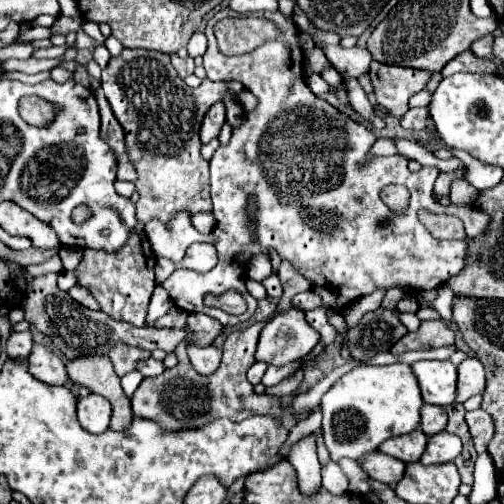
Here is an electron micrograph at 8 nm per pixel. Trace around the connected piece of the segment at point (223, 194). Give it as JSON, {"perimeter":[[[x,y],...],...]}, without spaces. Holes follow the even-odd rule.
{"perimeter":[[[226,7],[217,11],[207,23],[205,35],[209,39],[209,47],[207,47],[207,53],[203,55],[203,67],[207,69],[207,77],[211,81],[239,81],[239,83],[243,83],[243,87],[249,89],[259,99],[259,105],[247,115],[247,123],[243,123],[241,129],[233,131],[229,145],[219,147],[215,151],[213,159],[209,161],[211,163],[211,187],[213,187],[211,199],[213,199],[213,209],[215,209],[215,219],[217,219],[215,229],[209,235],[201,235],[191,225],[191,217],[187,211],[179,211],[169,221],[169,229],[163,223],[157,223],[157,219],[153,219],[153,223],[145,225],[147,239],[149,239],[155,255],[159,255],[159,257],[169,257],[173,261],[181,261],[185,257],[187,247],[191,243],[197,243],[197,241],[211,243],[217,249],[219,263],[211,271],[199,273],[193,269],[177,269],[171,273],[169,279],[165,279],[161,283],[167,289],[169,297],[175,301],[175,305],[187,313],[199,313],[201,299],[207,293],[221,295],[227,289],[237,289],[247,301],[247,311],[243,315],[211,313],[211,317],[219,319],[221,325],[225,325],[225,327],[247,321],[255,313],[255,307],[257,307],[257,301],[245,289],[247,263],[251,261],[251,257],[255,253],[269,253],[269,247],[275,247],[283,259],[289,259],[301,275],[311,279],[313,289],[321,295],[323,305],[315,311],[307,311],[305,317],[307,317],[309,325],[313,325],[313,329],[319,331],[323,343],[329,345],[335,339],[335,329],[327,323],[327,315],[325,315],[327,309],[341,311],[343,307],[347,307],[347,303],[353,303],[355,299],[361,299],[363,295],[369,295],[379,287],[389,289],[393,285],[399,285],[399,287],[405,287],[407,291],[437,289],[449,277],[457,275],[461,271],[461,267],[465,265],[467,241],[439,241],[439,239],[431,237],[431,233],[427,233],[425,225],[419,221],[417,213],[421,209],[425,209],[429,213],[455,215],[463,221],[467,237],[481,235],[481,231],[487,225],[487,217],[481,211],[477,211],[473,205],[443,207],[443,205],[435,203],[431,199],[433,197],[433,183],[439,175],[439,171],[435,167],[423,167],[421,171],[411,173],[407,169],[407,163],[409,163],[407,157],[403,157],[399,153],[391,155],[391,157],[369,159],[369,163],[365,163],[365,155],[369,155],[369,147],[373,145],[375,135],[365,125],[353,121],[351,117],[347,117],[345,113],[341,113],[339,109],[335,109],[333,105],[329,105],[327,101],[323,101],[311,93],[311,89],[307,87],[307,83],[301,77],[303,55],[301,55],[301,47],[297,47],[299,29],[295,27],[293,21],[285,19],[279,11],[255,13],[255,17],[273,21],[279,29],[279,37],[257,47],[253,53],[227,57],[227,55],[219,53],[219,49],[215,47],[215,35],[213,35],[215,23],[227,17],[235,18],[241,17],[241,15]],[[389,183],[405,185],[411,191],[409,209],[405,215],[391,213],[389,207],[381,201],[379,193]],[[249,197],[257,199],[255,237],[249,231],[249,223],[251,223],[251,217],[247,213],[247,199]]]}

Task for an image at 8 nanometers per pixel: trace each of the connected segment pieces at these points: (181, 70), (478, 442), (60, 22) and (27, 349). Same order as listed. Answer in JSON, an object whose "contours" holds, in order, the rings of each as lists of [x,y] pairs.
{"contours":[[[[171,55],[171,63],[173,63],[173,67],[177,69],[177,73],[179,73],[179,77],[187,77],[187,75],[191,75],[193,73],[193,69],[195,69],[195,63],[193,63],[193,59],[191,57],[185,57],[185,59],[181,59],[181,57],[177,57],[177,55]]],[[[475,409],[475,411],[469,411],[465,415],[465,421],[469,425],[469,431],[471,431],[471,437],[473,437],[477,453],[485,453],[487,443],[493,437],[493,431],[495,431],[491,415],[485,413],[483,409]]],[[[60,15],[56,18],[54,24],[54,31],[52,35],[64,35],[66,36],[70,32],[77,32],[81,29],[81,18],[70,18],[64,15]]],[[[25,331],[25,333],[11,333],[9,341],[7,341],[7,355],[9,359],[17,359],[17,361],[23,361],[29,357],[31,353],[31,347],[33,347],[33,337],[31,337],[31,331]]]]}

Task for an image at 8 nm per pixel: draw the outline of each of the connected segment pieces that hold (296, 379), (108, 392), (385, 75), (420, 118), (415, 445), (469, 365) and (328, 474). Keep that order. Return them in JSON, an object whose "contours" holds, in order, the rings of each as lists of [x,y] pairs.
{"contours":[[[[299,367],[293,375],[289,375],[287,379],[283,379],[283,381],[281,381],[279,385],[275,385],[275,387],[269,387],[265,393],[267,393],[267,395],[273,395],[273,397],[283,399],[283,397],[291,395],[291,393],[301,385],[301,381],[303,381],[303,369]]],[[[81,355],[67,363],[69,379],[77,385],[85,385],[91,393],[103,395],[113,407],[111,427],[121,431],[131,423],[131,401],[123,393],[117,373],[109,363],[107,355]]],[[[371,61],[369,75],[375,87],[375,97],[379,105],[383,105],[395,117],[401,117],[409,109],[407,105],[409,97],[425,89],[427,81],[431,79],[427,71],[387,65],[379,61]]],[[[413,107],[399,119],[399,123],[401,123],[403,129],[419,133],[419,131],[425,129],[425,117],[427,117],[427,109],[425,107]]],[[[415,429],[405,435],[397,435],[381,443],[379,451],[385,455],[391,455],[403,463],[415,463],[421,459],[427,445],[427,435],[421,429]]],[[[467,357],[459,367],[457,403],[465,403],[473,395],[481,395],[485,389],[485,369],[477,357]]],[[[329,461],[325,467],[323,467],[323,487],[331,493],[331,495],[343,495],[347,493],[347,477],[345,473],[341,471],[341,467],[333,461]]]]}

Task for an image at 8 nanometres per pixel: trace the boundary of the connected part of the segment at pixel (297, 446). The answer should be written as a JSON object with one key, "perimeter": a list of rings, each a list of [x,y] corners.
{"perimeter":[[[315,433],[301,437],[287,451],[287,461],[297,471],[297,485],[301,495],[313,497],[321,491],[321,463],[317,459],[317,437]]]}

